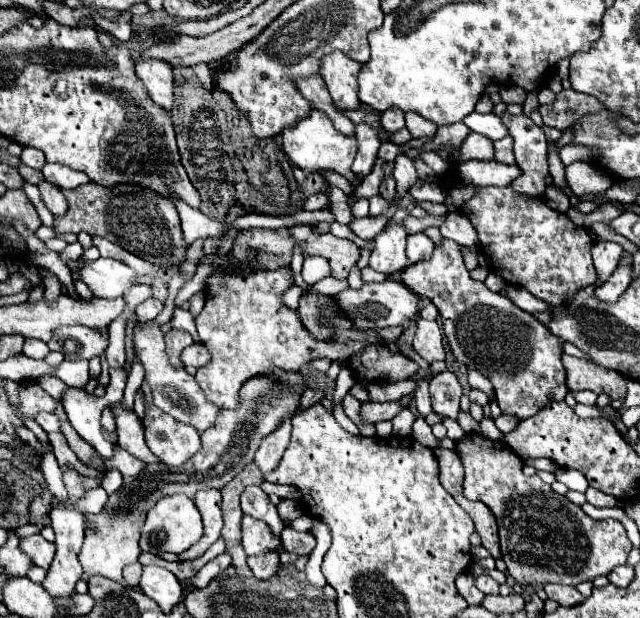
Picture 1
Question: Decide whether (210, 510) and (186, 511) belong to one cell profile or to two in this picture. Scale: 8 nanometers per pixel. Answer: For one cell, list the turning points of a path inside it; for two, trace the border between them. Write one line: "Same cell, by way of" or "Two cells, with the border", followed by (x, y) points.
Two cells, with the border (180, 555), (185, 553), (185, 550), (188, 550), (191, 546), (197, 544), (204, 534), (202, 516), (197, 506), (195, 506), (194, 499)

